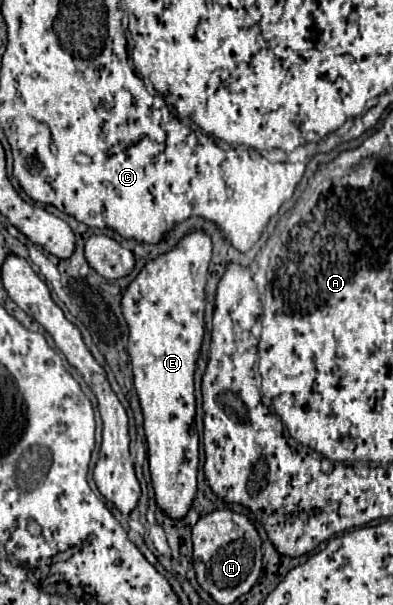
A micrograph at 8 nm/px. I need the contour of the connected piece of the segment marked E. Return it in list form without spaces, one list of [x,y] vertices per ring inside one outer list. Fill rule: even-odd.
[[[192,232],[184,236],[178,248],[168,254],[150,260],[136,280],[122,294],[122,314],[128,322],[128,354],[134,372],[134,388],[144,412],[144,432],[148,442],[148,462],[152,474],[152,486],[158,506],[174,520],[188,514],[196,496],[196,472],[198,472],[198,438],[190,434],[196,414],[194,396],[194,372],[204,344],[204,284],[208,264],[212,256],[212,242],[204,232]]]

